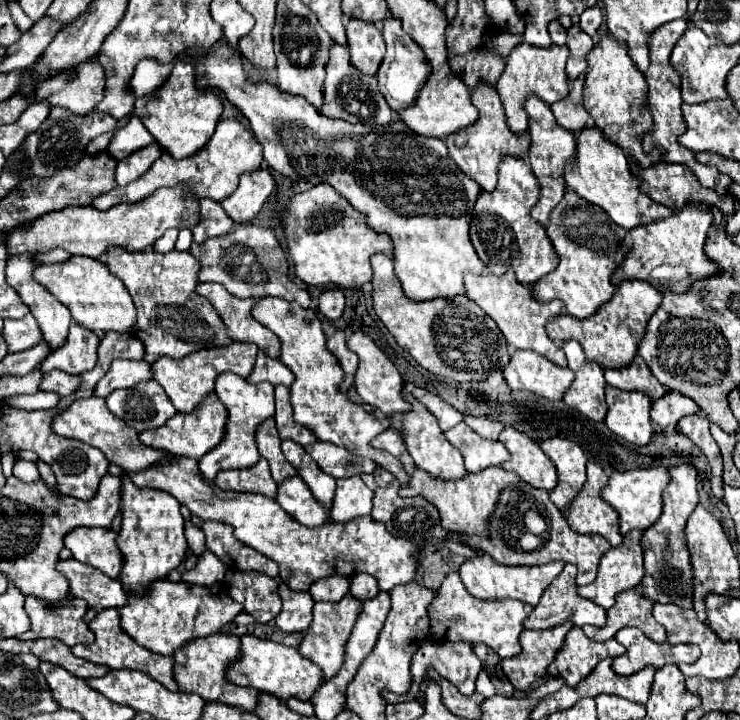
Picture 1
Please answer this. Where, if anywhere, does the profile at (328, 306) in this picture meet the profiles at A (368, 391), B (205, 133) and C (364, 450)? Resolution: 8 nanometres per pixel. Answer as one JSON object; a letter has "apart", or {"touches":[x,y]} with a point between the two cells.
{"A":"apart","B":"apart","C":{"touches":[318,313]}}

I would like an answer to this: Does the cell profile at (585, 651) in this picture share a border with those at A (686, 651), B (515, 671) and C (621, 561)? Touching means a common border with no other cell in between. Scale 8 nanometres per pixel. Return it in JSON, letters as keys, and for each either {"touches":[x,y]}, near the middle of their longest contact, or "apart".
{"A":{"touches":[622,645]},"B":{"touches":[559,651]},"C":"apart"}

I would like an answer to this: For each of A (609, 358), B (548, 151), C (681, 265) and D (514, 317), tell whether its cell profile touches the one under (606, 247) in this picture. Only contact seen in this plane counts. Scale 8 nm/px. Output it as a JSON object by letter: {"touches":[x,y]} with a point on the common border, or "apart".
{"A":{"touches":[596,312]},"B":{"touches":[554,208]},"C":{"touches":[623,261]},"D":{"touches":[547,301]}}

